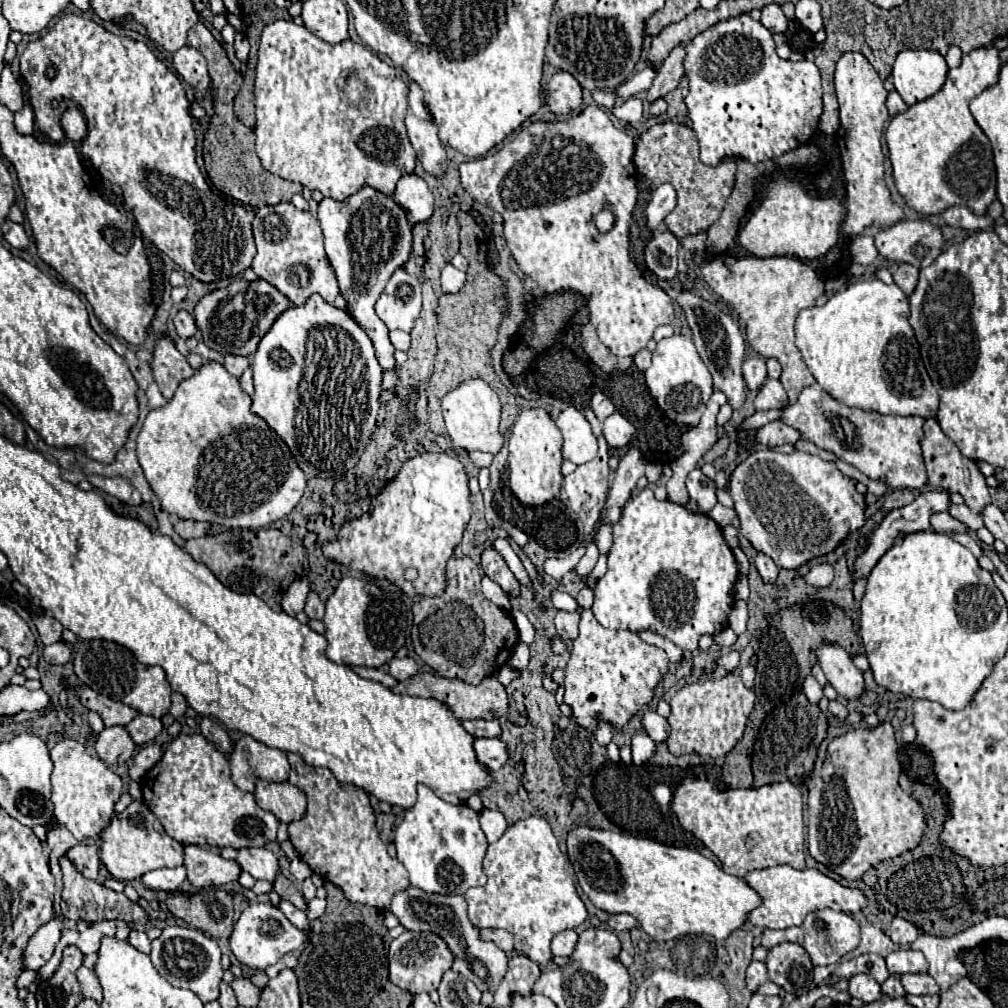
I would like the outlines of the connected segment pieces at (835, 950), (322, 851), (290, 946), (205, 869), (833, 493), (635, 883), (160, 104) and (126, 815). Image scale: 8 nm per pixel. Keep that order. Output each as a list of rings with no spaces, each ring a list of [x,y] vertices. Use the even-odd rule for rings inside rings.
[[[825,908],[803,922],[803,948],[815,966],[829,966],[859,946],[859,924],[845,912]]]
[[[293,752],[287,758],[291,764],[289,782],[307,794],[307,814],[299,822],[289,824],[289,840],[297,854],[315,874],[339,886],[349,902],[387,910],[393,896],[411,884],[405,866],[387,854],[379,838],[369,795],[361,788],[339,784],[331,770],[313,768]]]
[[[257,902],[257,904],[251,904],[249,908],[245,908],[241,918],[233,926],[233,934],[229,938],[235,958],[243,966],[253,968],[253,970],[265,970],[267,966],[279,962],[283,954],[297,950],[305,940],[307,940],[307,932],[295,928],[283,916],[283,912],[275,906],[271,906],[269,902]]]
[[[185,846],[185,868],[187,868],[187,880],[195,888],[207,888],[207,886],[223,886],[229,882],[235,882],[241,874],[241,868],[237,862],[221,858],[221,854],[203,850],[199,846]]]
[[[775,450],[753,452],[729,476],[729,494],[735,502],[735,512],[741,522],[741,534],[755,550],[773,558],[779,568],[797,570],[811,558],[829,554],[849,532],[855,532],[865,522],[865,500],[855,490],[855,482],[843,476],[833,462],[807,452],[779,454]]]
[[[587,826],[569,832],[567,848],[579,886],[585,892],[585,896],[593,902],[593,906],[609,914],[621,914],[621,912],[633,914],[639,920],[641,928],[653,940],[659,942],[673,940],[683,934],[699,934],[699,936],[709,934],[717,940],[725,940],[733,930],[741,928],[747,922],[749,912],[759,908],[763,902],[763,898],[745,882],[745,878],[725,874],[713,860],[689,848],[665,846],[655,840],[639,838],[626,832],[595,830]],[[661,916],[665,916],[667,922],[657,922],[657,918]]]
[[[63,14],[57,24],[53,28],[49,28],[49,32],[43,38],[37,38],[33,42],[27,44],[27,48],[23,50],[21,58],[21,76],[25,78],[25,82],[29,84],[29,100],[35,112],[35,122],[37,126],[49,134],[49,138],[53,142],[63,142],[65,134],[61,128],[61,110],[55,110],[49,106],[49,102],[57,100],[57,102],[73,102],[75,108],[79,108],[87,120],[87,136],[81,140],[79,144],[79,152],[83,156],[87,156],[93,164],[93,168],[101,174],[103,180],[109,180],[113,184],[119,184],[123,188],[123,196],[125,196],[125,204],[131,208],[133,218],[135,218],[135,230],[147,238],[151,244],[155,244],[161,252],[165,252],[181,270],[185,270],[187,274],[191,274],[193,278],[201,280],[201,282],[217,282],[221,278],[235,278],[239,276],[243,270],[247,270],[251,266],[251,260],[255,258],[257,250],[255,250],[255,242],[253,242],[253,232],[251,232],[251,222],[253,222],[253,208],[243,206],[243,204],[235,204],[231,198],[217,194],[203,178],[197,162],[195,162],[195,130],[193,130],[193,118],[189,116],[189,100],[185,96],[185,88],[181,84],[181,80],[177,78],[177,74],[173,74],[149,48],[147,44],[127,38],[127,36],[117,36],[113,32],[107,32],[101,24],[87,20],[79,14]]]
[[[143,800],[131,802],[119,816],[115,816],[109,826],[101,832],[101,862],[107,866],[109,874],[117,880],[135,880],[157,868],[177,868],[183,866],[183,844],[173,840]]]

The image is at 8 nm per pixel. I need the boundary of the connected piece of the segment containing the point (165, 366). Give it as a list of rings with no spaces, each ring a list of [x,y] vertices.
[[[163,334],[161,340],[155,346],[151,370],[153,370],[155,382],[157,382],[159,390],[161,390],[161,394],[167,400],[175,392],[175,386],[179,386],[179,382],[183,378],[189,378],[195,372],[189,366],[187,358],[175,348],[175,344],[173,344],[173,340],[171,340],[169,334]]]

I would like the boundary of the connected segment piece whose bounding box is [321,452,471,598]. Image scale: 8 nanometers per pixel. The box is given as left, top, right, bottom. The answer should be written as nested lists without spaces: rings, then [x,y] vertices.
[[[425,452],[407,460],[397,476],[381,488],[381,492],[371,500],[371,512],[361,518],[345,520],[337,532],[335,540],[321,546],[323,558],[343,564],[355,572],[363,572],[377,580],[389,580],[399,586],[407,596],[441,596],[445,592],[445,564],[453,556],[455,546],[461,542],[463,530],[469,522],[471,502],[469,502],[467,474],[463,464],[449,454]]]

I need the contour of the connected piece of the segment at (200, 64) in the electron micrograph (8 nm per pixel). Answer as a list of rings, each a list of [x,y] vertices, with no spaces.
[[[183,46],[173,54],[173,66],[177,74],[183,76],[183,80],[197,92],[205,94],[209,88],[209,72],[207,72],[207,62],[203,54],[191,46]]]

